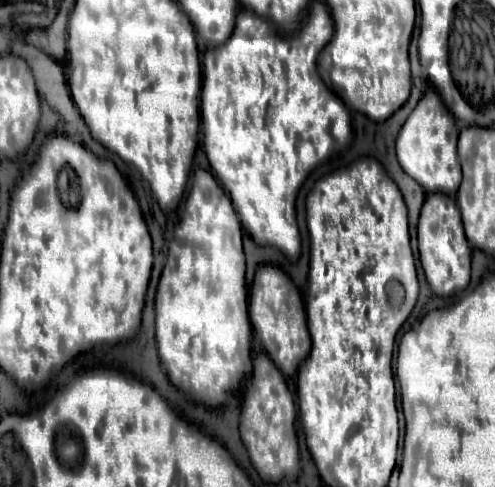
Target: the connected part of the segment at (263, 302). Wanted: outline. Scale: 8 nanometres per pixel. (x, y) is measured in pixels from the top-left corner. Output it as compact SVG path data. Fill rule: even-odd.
M271 265L259 267L251 291L249 317L257 333L257 339L261 341L269 359L287 377L293 377L297 373L297 367L301 365L301 359L309 355L309 331L307 331L307 319L305 319L305 307L301 295L297 287L291 283L291 279L277 267Z

